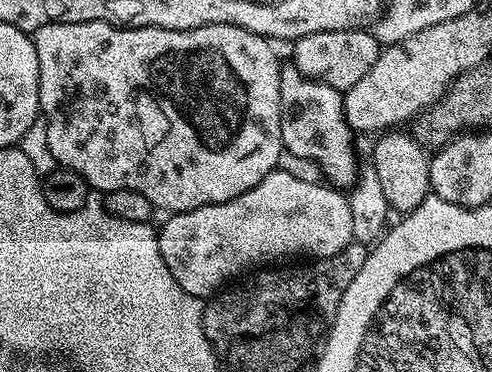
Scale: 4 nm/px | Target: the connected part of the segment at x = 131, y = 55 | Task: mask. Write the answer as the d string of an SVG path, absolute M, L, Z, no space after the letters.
M52 23L43 25L39 30L32 32L31 38L37 56L39 57L39 101L41 102L40 114L47 125L47 143L50 145L51 154L57 162L57 166L66 167L75 173L79 173L87 180L90 188L94 192L106 193L113 190L135 190L147 197L153 203L154 208L165 210L165 213L176 213L179 211L190 211L199 209L203 205L215 205L216 203L226 203L259 185L263 177L267 177L277 166L281 146L281 94L279 93L279 77L281 76L282 60L277 60L277 55L273 52L274 44L265 39L262 35L251 33L247 29L239 29L235 25L207 25L199 29L190 31L172 31L171 29L159 29L158 27L114 27L111 23Z

